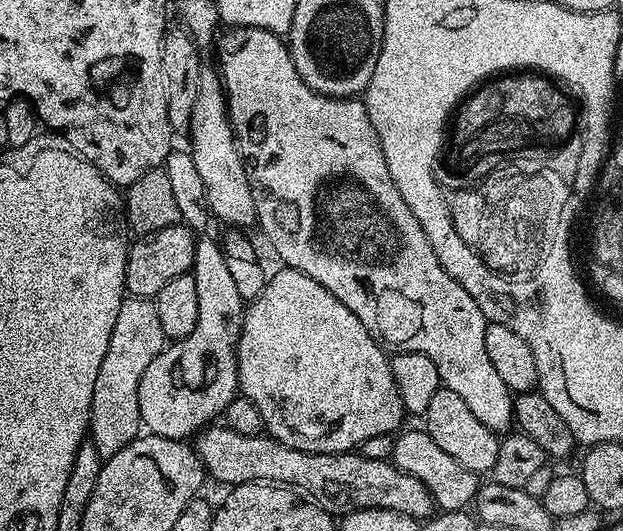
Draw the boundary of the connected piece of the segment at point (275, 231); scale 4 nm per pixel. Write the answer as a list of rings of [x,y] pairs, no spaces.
[[[242,28],[237,32],[228,30],[228,33],[223,36],[224,33],[219,37],[215,48],[217,47],[216,52],[220,55],[220,64],[218,63],[220,83],[223,84],[224,94],[228,98],[228,120],[232,123],[232,132],[236,135],[236,145],[240,148],[240,155],[246,161],[248,181],[256,203],[259,229],[273,243],[274,249],[278,250],[282,264],[296,268],[302,274],[314,278],[318,286],[326,286],[326,290],[330,290],[330,294],[334,294],[338,302],[346,306],[346,310],[353,312],[358,322],[362,322],[362,326],[366,326],[368,333],[375,340],[379,340],[385,349],[426,354],[426,358],[430,358],[430,362],[438,366],[441,385],[454,390],[454,394],[458,394],[458,398],[466,402],[466,406],[474,413],[474,418],[482,422],[482,426],[497,434],[507,433],[514,424],[512,414],[514,393],[508,389],[506,382],[502,382],[500,375],[494,371],[494,366],[490,366],[484,337],[489,321],[484,319],[482,310],[478,310],[478,302],[474,302],[474,298],[470,298],[470,294],[462,290],[457,280],[450,278],[450,274],[442,270],[442,262],[438,262],[438,254],[434,254],[434,246],[430,246],[430,238],[422,234],[422,226],[418,226],[418,218],[414,218],[410,206],[402,202],[402,194],[398,194],[398,186],[394,186],[394,178],[390,178],[390,166],[386,166],[386,158],[382,154],[378,134],[370,122],[370,114],[366,110],[363,99],[322,96],[310,86],[306,86],[306,82],[294,66],[292,55],[288,53],[287,43],[277,33],[267,32],[261,28]]]

